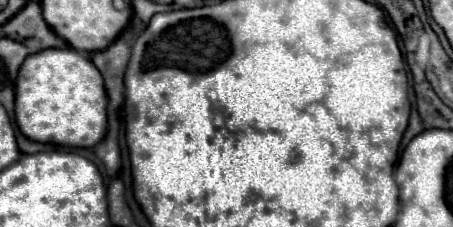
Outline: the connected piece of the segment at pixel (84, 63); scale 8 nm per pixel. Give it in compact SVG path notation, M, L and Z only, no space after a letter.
M48 48L28 56L18 72L16 80L16 126L20 132L44 144L72 146L72 148L92 148L98 144L106 132L106 90L98 68L74 48Z

